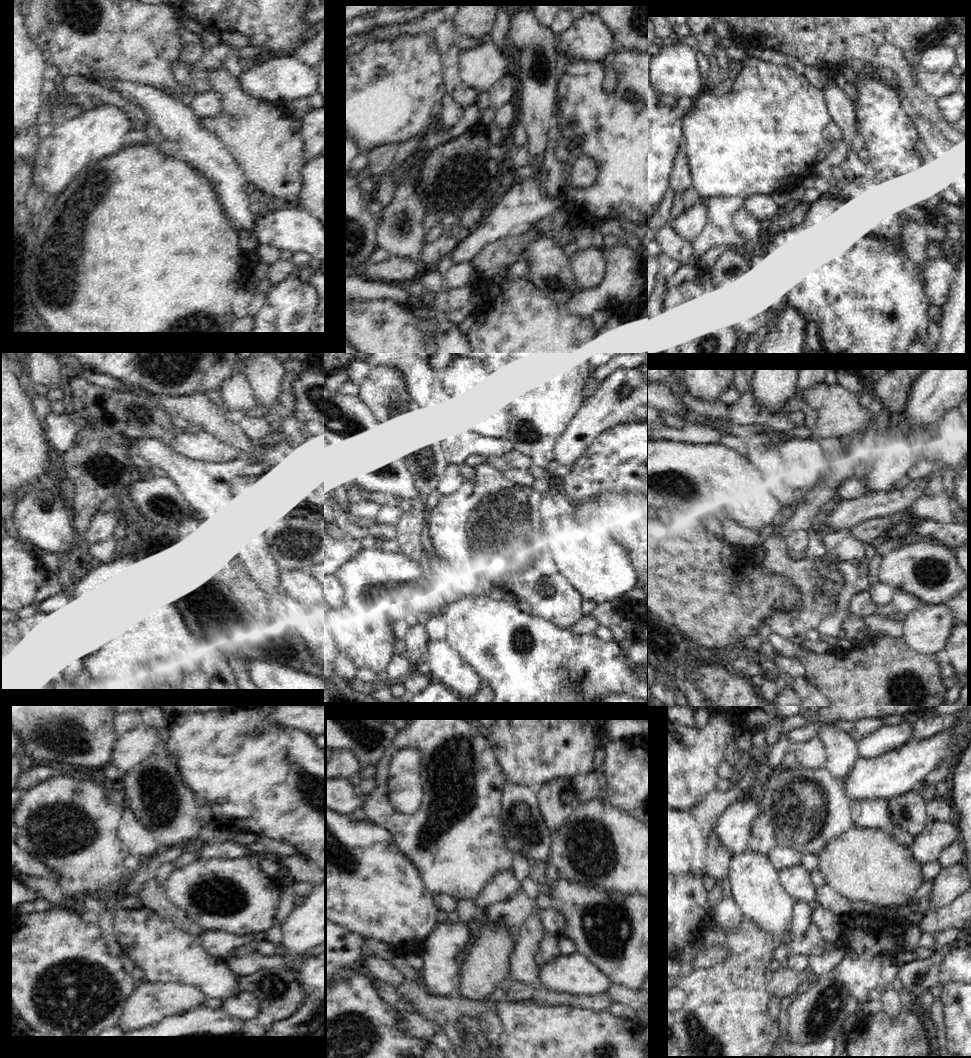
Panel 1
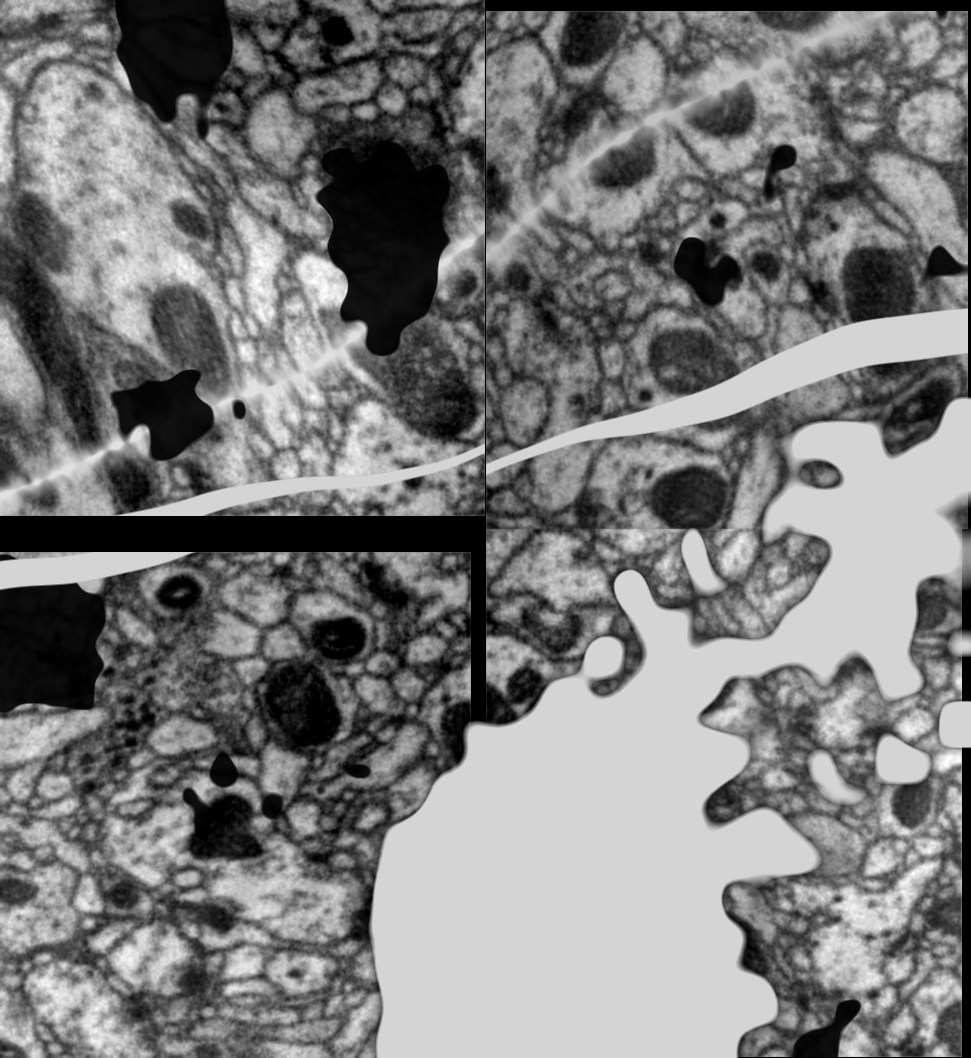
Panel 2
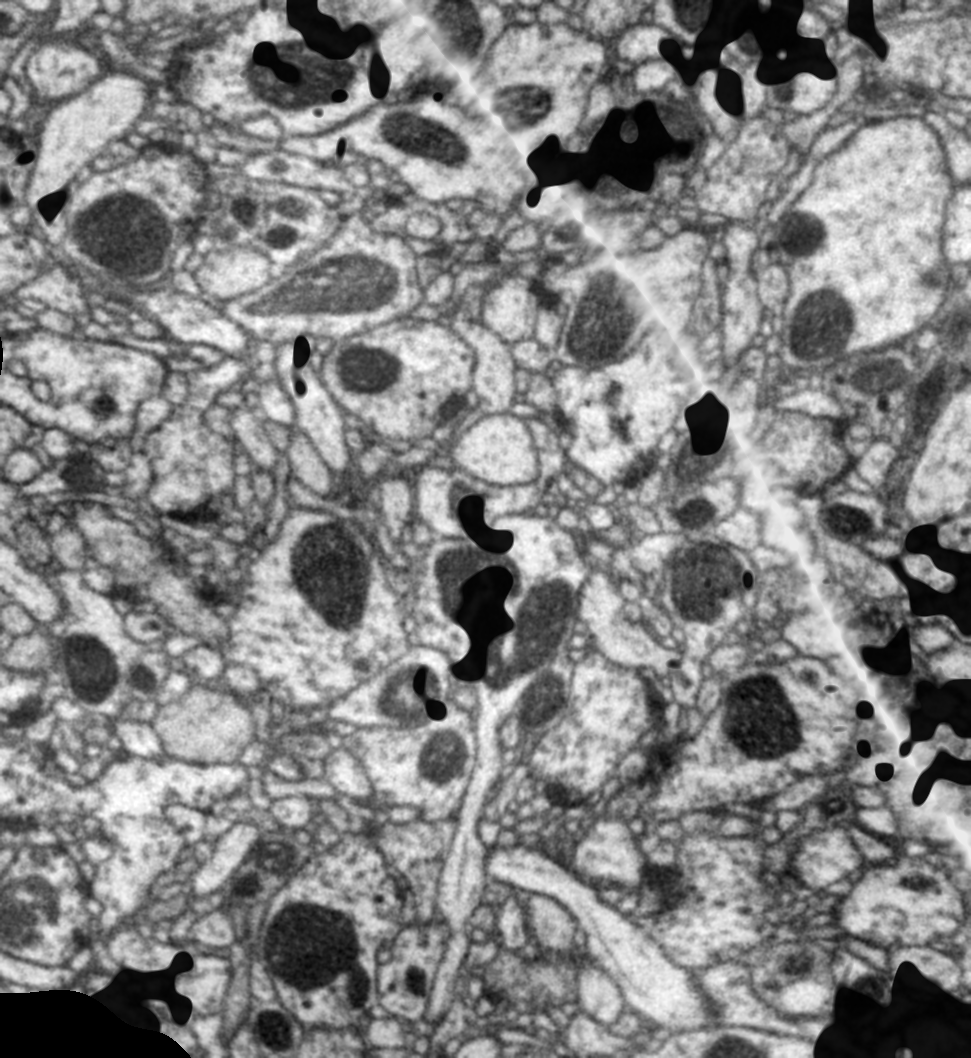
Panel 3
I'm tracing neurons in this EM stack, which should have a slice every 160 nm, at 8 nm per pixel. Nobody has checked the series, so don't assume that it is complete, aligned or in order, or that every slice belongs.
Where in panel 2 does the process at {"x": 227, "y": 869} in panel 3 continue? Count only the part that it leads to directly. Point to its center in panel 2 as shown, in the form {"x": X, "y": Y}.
{"x": 750, "y": 905}

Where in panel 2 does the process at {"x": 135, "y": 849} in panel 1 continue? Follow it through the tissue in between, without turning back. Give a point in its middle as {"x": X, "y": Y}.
{"x": 88, "y": 898}

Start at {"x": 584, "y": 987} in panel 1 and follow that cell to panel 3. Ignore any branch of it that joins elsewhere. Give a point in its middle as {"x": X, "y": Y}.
{"x": 659, "y": 991}

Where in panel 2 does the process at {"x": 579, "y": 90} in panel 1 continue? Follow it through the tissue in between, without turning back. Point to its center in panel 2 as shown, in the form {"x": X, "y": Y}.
{"x": 618, "y": 165}

